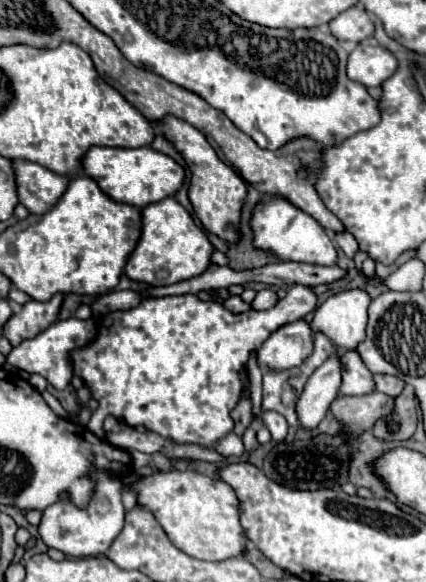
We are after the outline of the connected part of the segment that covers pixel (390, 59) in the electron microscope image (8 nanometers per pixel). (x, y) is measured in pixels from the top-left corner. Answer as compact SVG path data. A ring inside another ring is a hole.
M357 44L347 60L347 76L365 88L381 86L397 70L397 58L381 46Z

